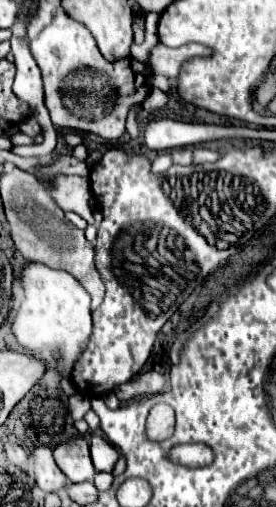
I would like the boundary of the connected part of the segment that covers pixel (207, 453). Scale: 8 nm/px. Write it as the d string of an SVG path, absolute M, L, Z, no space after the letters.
M205 443L197 445L175 445L169 449L171 463L185 465L185 467L203 467L213 461L213 451Z

